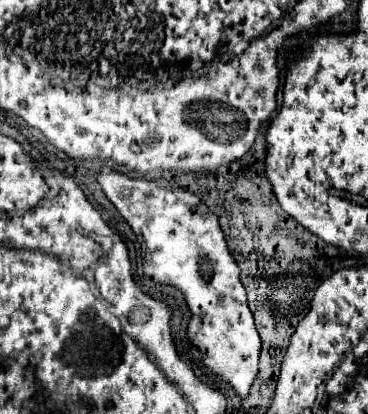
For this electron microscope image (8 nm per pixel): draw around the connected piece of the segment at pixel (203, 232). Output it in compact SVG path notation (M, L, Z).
M103 166L97 172L97 182L101 184L105 196L111 200L111 204L119 210L119 214L125 218L125 222L131 226L131 230L141 236L141 252L143 252L143 270L149 278L153 278L159 284L169 284L183 292L191 320L189 320L189 355L196 361L203 362L213 374L225 378L239 394L239 398L245 398L249 394L251 384L257 378L257 364L259 364L259 352L261 352L261 338L257 334L253 314L247 306L247 294L241 284L241 270L237 262L233 260L225 234L219 226L219 218L189 190L183 190L177 184L171 184L167 180L143 180L143 178L131 178L119 170L111 170L109 166Z

